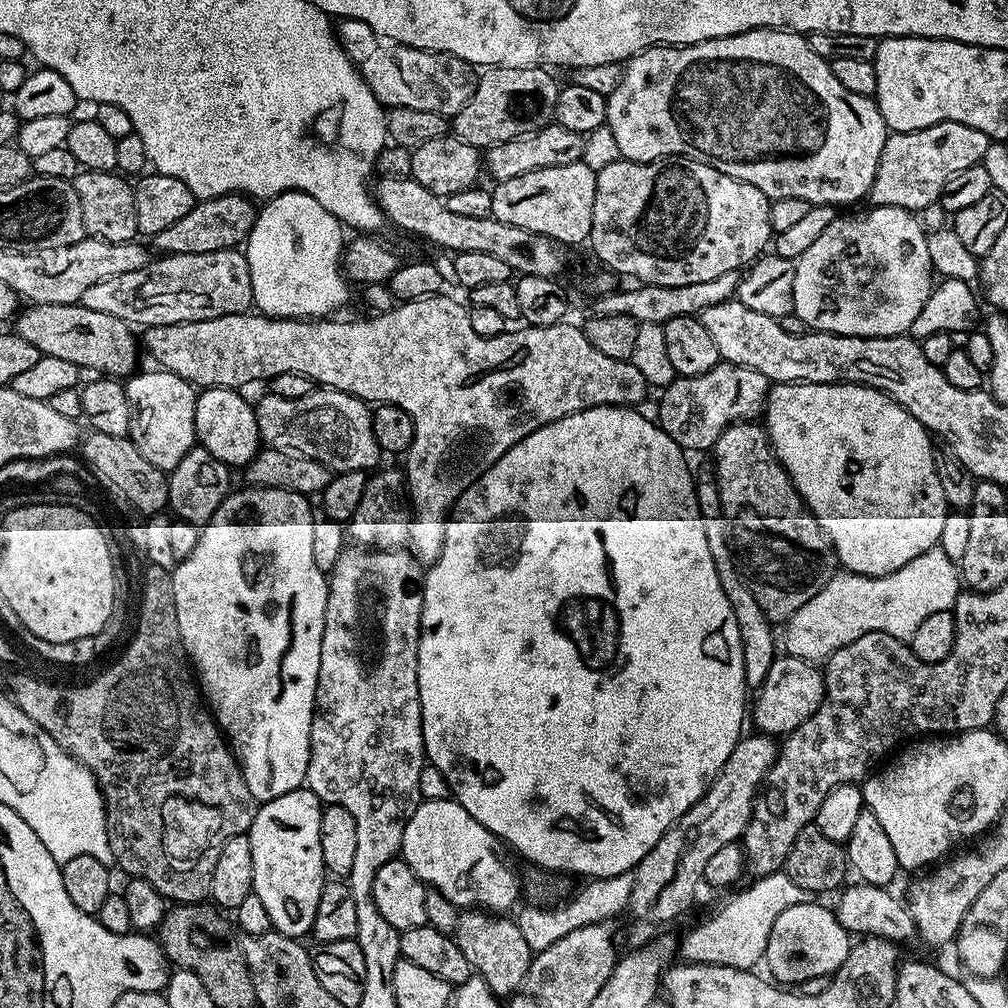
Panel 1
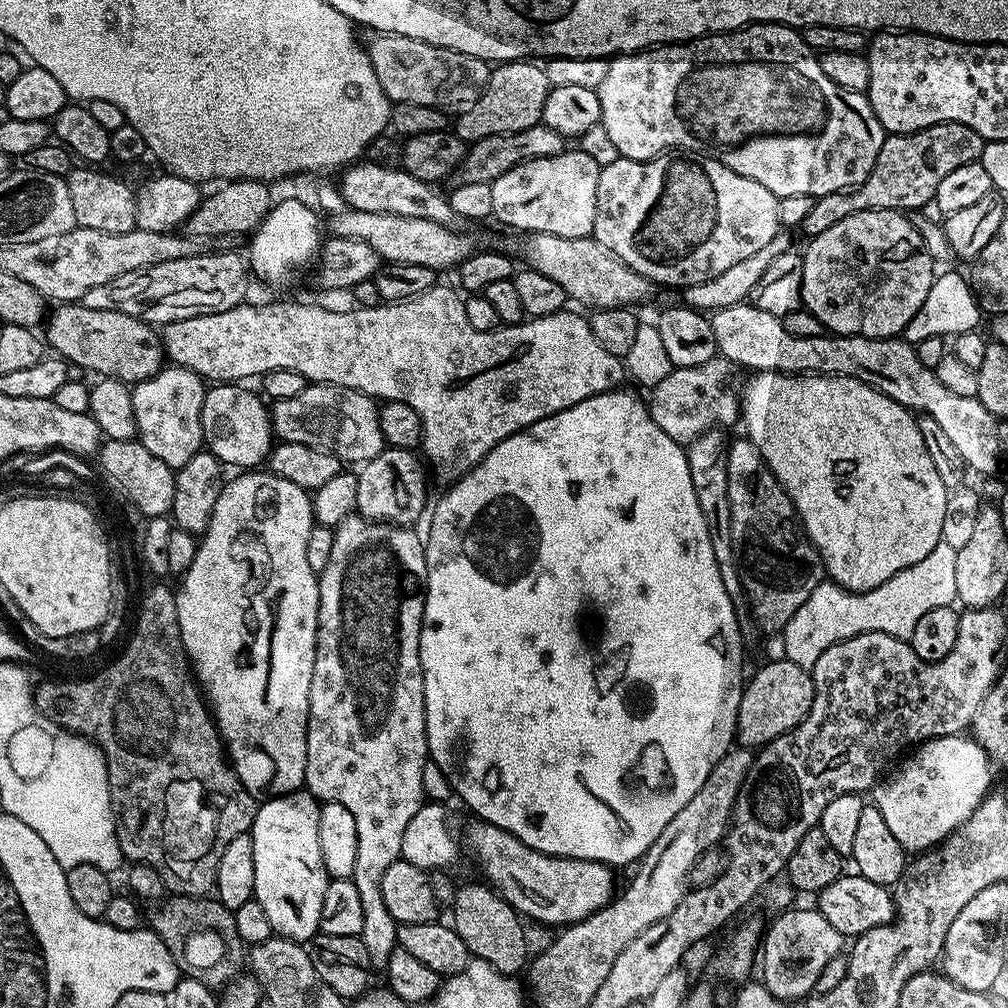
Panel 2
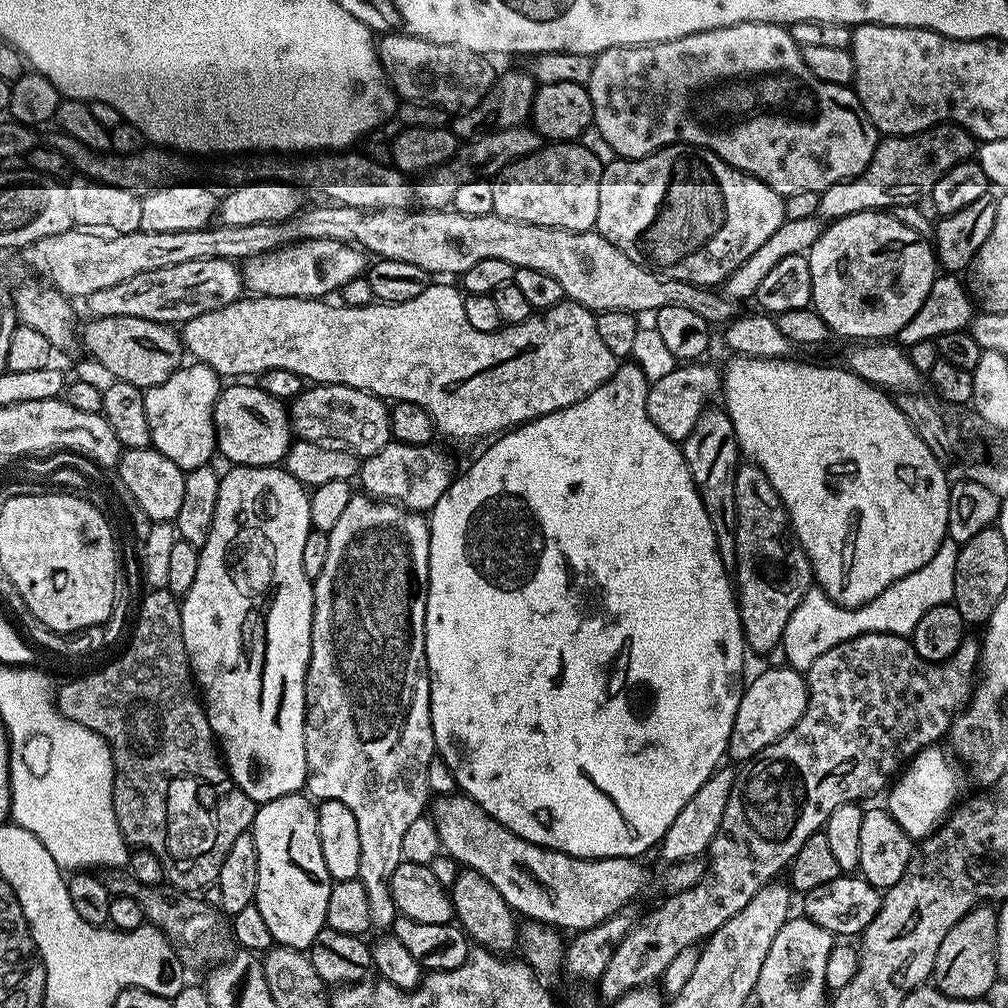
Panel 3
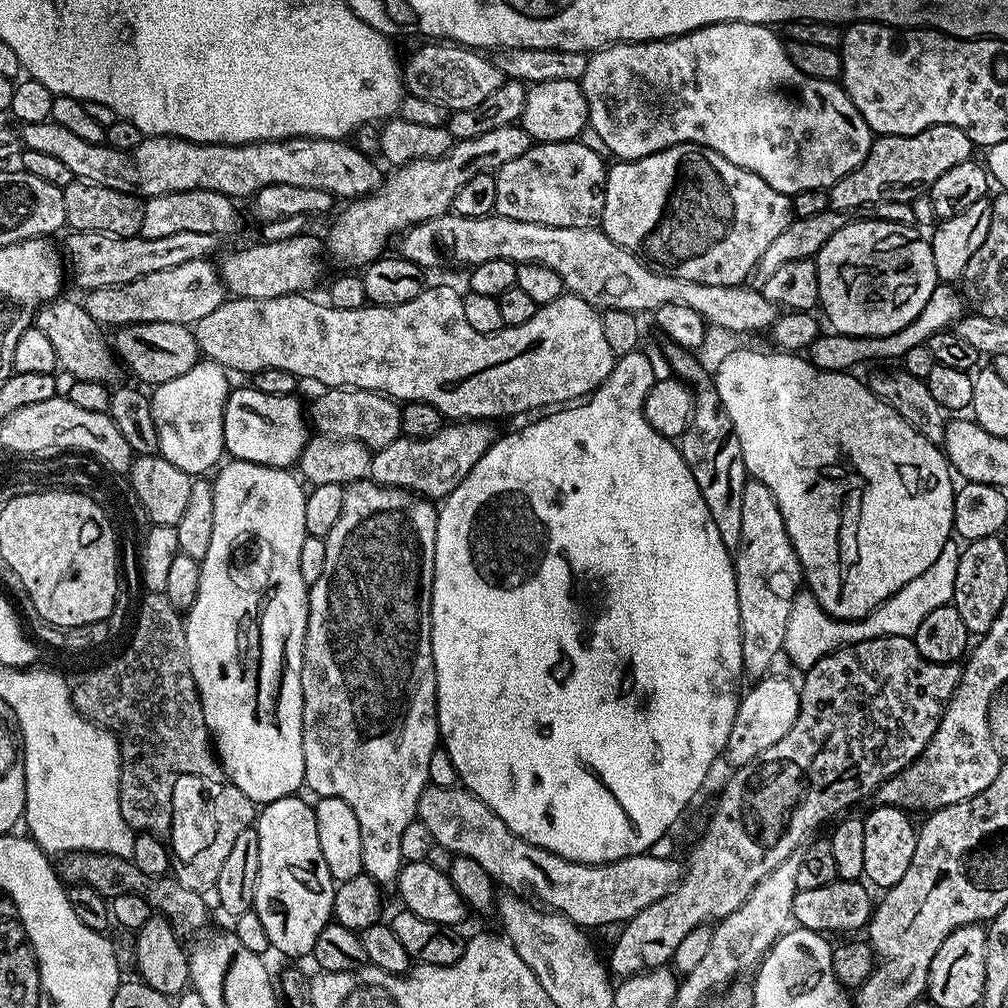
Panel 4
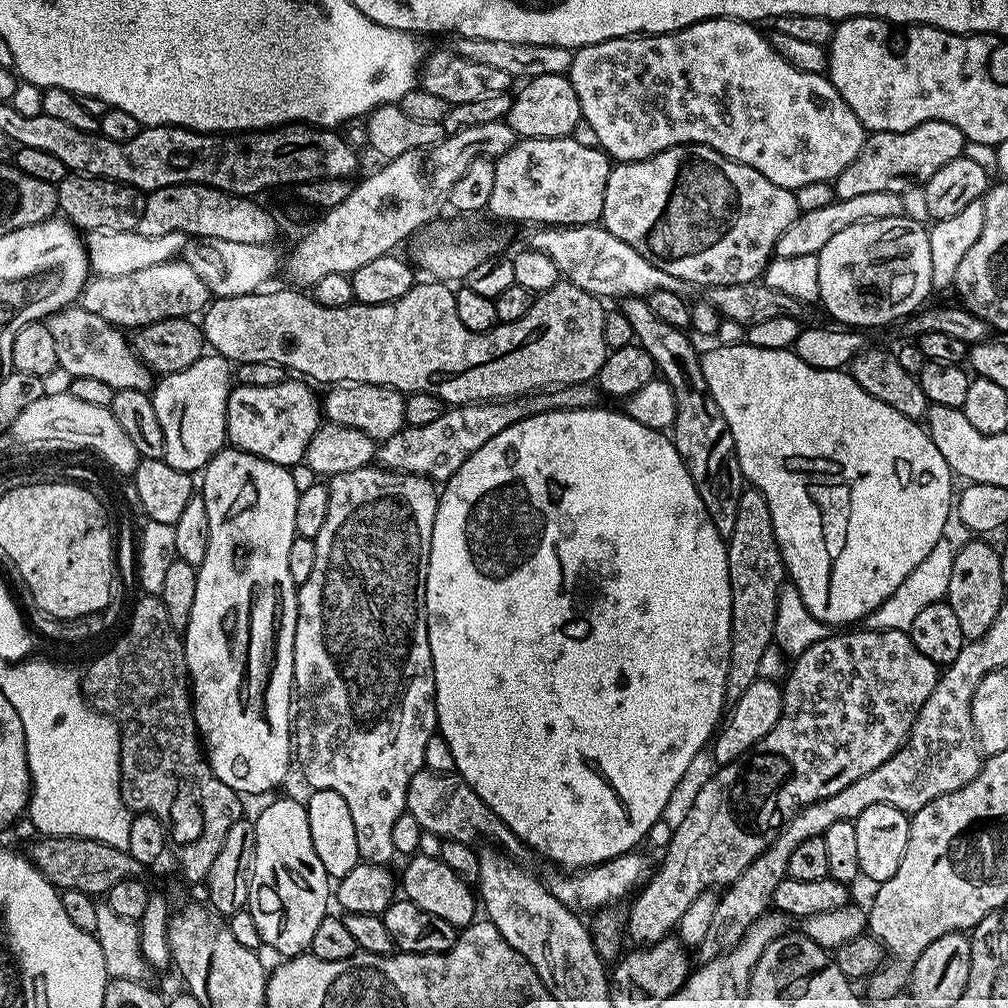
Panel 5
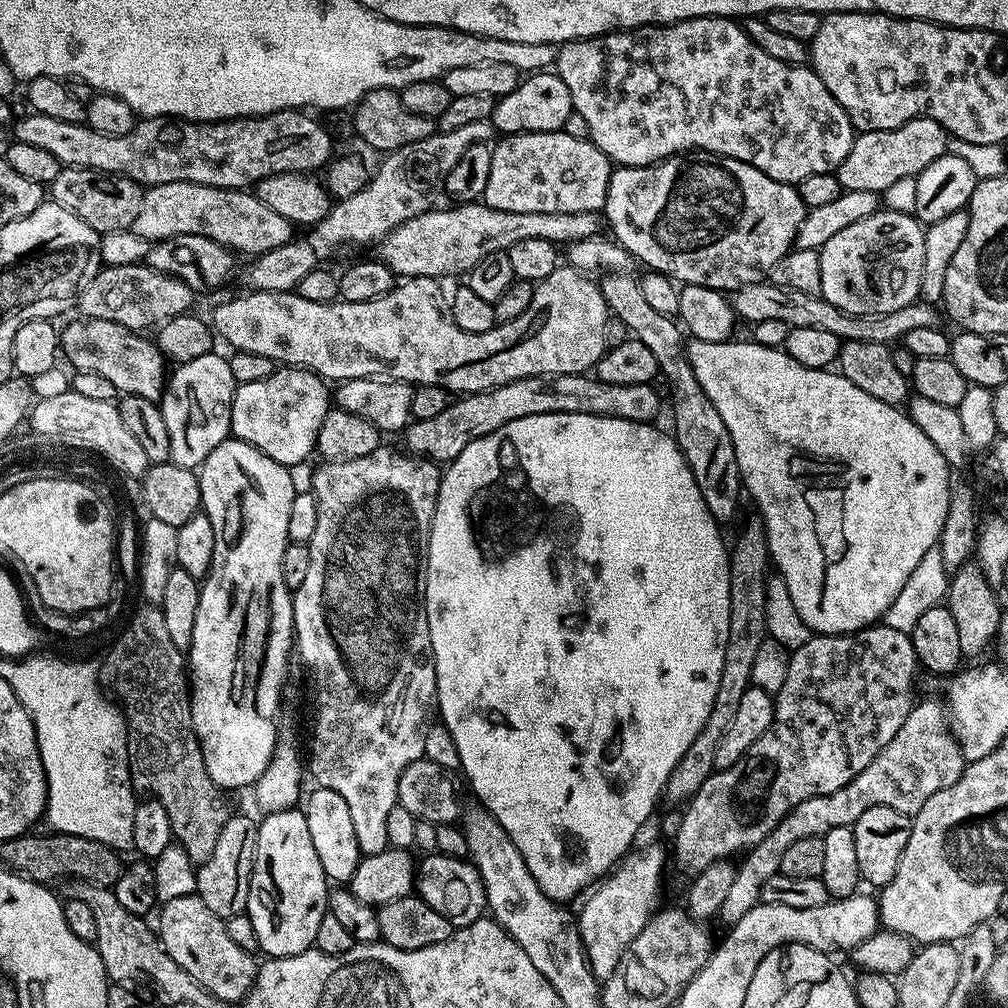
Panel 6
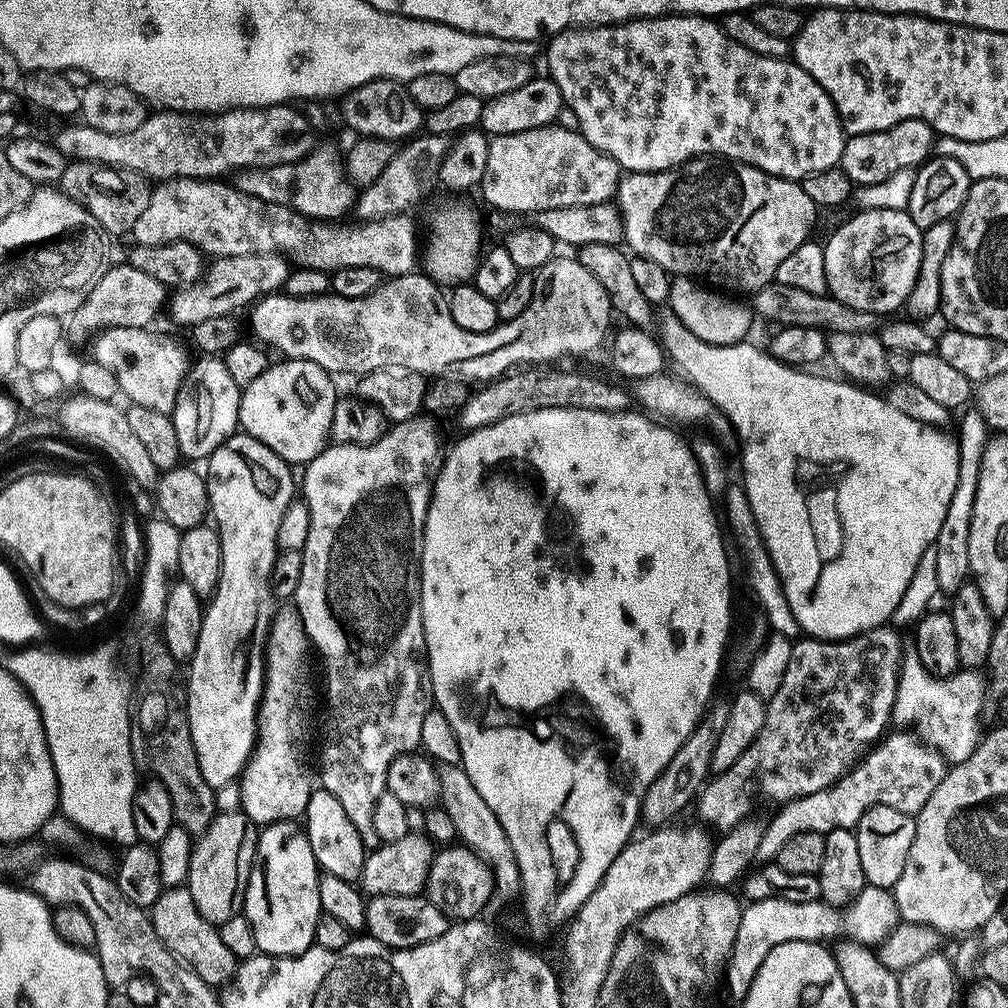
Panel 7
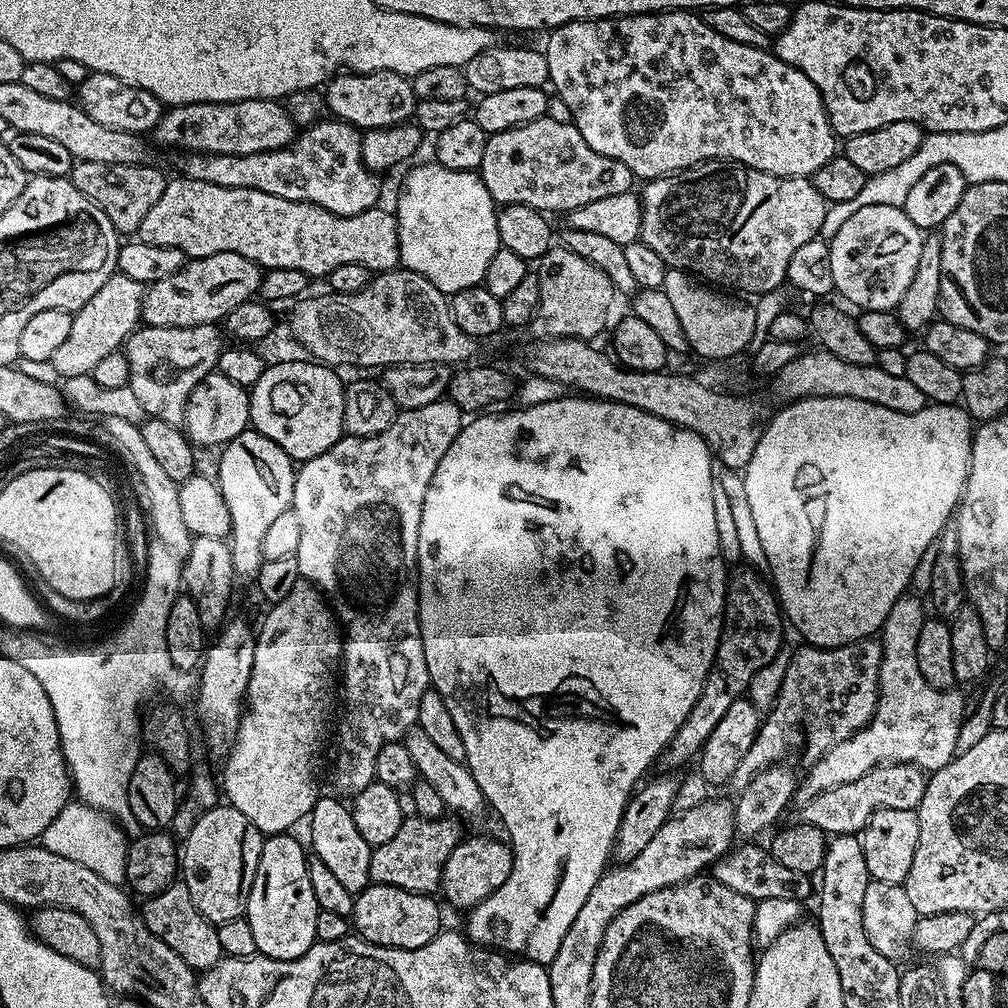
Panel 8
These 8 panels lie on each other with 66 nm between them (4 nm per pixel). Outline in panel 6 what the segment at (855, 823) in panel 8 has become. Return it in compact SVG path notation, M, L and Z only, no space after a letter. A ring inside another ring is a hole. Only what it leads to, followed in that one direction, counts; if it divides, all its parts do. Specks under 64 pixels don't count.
M924 700L915 707L912 706L906 720L899 727L898 734L875 756L874 761L870 762L866 769L840 790L834 790L832 794L822 794L814 798L806 798L806 802L798 802L798 806L794 806L762 842L745 853L741 859L742 864L737 865L734 882L718 913L719 920L721 919L726 926L734 925L750 908L759 903L763 885L773 875L779 873L782 854L791 843L798 842L798 838L824 837L830 830L834 830L834 826L851 828L858 818L862 818L866 810L870 810L870 806L879 804L885 804L898 813L913 816L926 804L926 800L931 795L936 794L940 789L952 786L964 773L965 767L963 748L951 730L945 705L943 708L936 700Z

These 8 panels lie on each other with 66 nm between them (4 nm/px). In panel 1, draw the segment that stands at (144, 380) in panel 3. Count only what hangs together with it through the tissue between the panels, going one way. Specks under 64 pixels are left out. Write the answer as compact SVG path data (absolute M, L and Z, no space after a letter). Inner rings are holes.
M46 303L29 305L15 317L14 330L18 335L30 342L32 346L41 352L41 355L65 359L78 365L82 370L98 370L100 374L110 378L126 378L137 369L139 341L132 334L133 329L127 321L112 314L104 314L102 311L90 310L80 303L60 304Z

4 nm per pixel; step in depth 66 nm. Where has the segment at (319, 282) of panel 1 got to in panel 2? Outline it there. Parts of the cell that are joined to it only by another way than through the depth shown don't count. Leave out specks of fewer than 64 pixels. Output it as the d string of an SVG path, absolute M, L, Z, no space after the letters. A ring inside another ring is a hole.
M287 200L281 204L276 204L268 212L268 216L260 223L260 227L256 229L252 240L252 260L250 256L250 268L260 280L265 280L268 284L280 288L283 284L288 284L292 280L292 275L299 268L304 268L312 259L314 261L321 255L322 237L320 238L320 220L317 209L310 206L302 206L302 202L295 200Z

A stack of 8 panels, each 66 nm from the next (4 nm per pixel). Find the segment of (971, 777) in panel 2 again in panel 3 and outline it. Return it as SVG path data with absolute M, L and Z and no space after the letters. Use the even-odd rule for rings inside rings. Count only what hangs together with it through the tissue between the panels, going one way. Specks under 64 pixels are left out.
M940 746L924 747L907 761L906 767L899 773L900 781L887 789L886 811L914 842L931 836L957 803L956 784L952 781L952 772L947 768L947 764L948 756Z

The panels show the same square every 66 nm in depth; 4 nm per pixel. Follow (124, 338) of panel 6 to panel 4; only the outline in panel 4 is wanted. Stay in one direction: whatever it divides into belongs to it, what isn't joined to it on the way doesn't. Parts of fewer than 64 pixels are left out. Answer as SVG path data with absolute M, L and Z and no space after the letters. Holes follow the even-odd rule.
M57 298L41 305L35 313L34 326L49 339L54 346L56 363L63 371L77 380L111 381L112 371L118 368L109 341L104 341L105 329L96 323L85 310L83 303Z

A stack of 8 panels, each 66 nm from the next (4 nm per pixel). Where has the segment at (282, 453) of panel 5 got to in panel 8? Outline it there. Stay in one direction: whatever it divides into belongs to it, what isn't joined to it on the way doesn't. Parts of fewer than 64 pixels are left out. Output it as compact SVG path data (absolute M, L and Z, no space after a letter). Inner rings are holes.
M303 359L269 363L248 398L251 427L266 434L270 442L278 442L296 462L318 458L318 454L330 450L345 435L345 381L340 381L329 365Z

